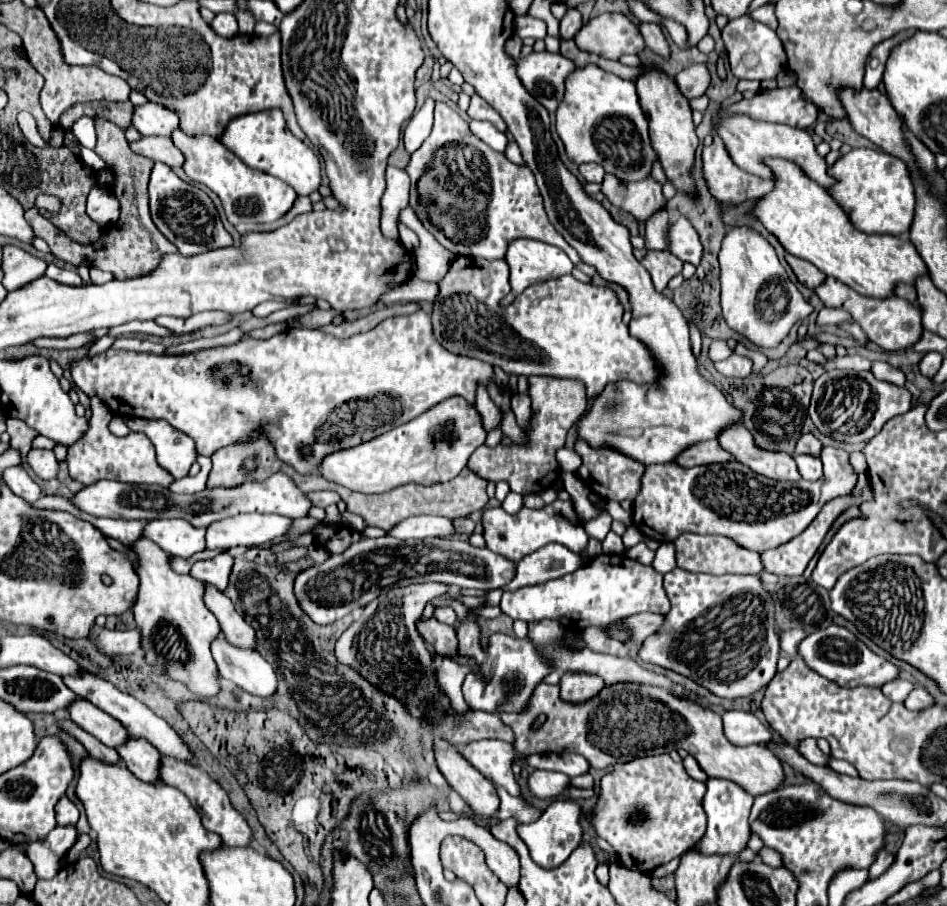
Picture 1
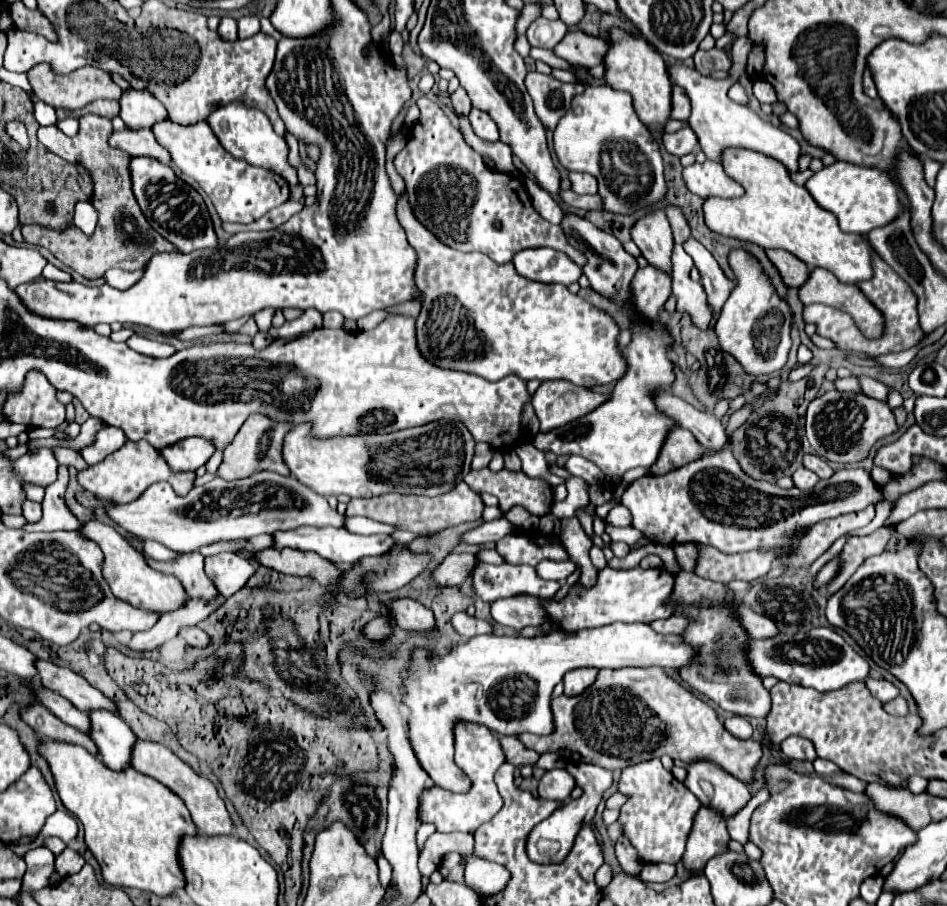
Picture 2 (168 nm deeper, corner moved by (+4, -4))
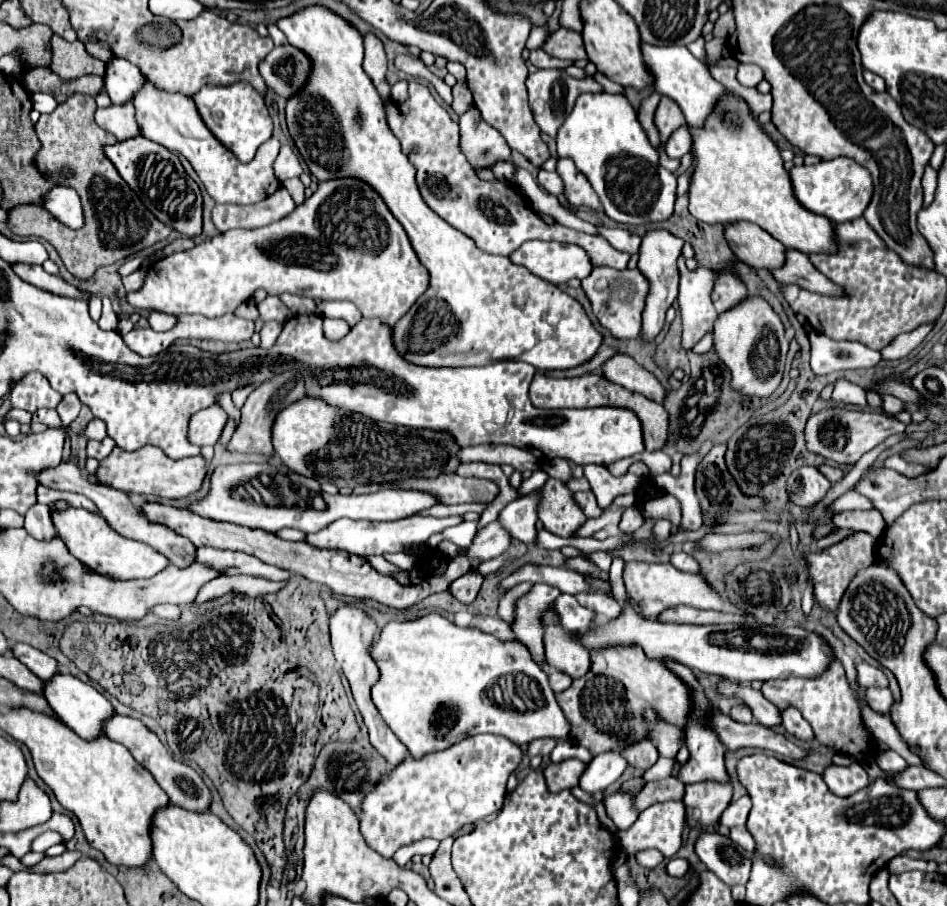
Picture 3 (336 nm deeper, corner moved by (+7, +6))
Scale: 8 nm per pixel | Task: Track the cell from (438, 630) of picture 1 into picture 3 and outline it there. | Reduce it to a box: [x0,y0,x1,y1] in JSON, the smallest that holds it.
[141,502,471,608]

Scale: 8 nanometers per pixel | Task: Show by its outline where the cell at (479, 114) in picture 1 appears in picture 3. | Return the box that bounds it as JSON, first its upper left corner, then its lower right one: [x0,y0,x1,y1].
[459,108,511,170]

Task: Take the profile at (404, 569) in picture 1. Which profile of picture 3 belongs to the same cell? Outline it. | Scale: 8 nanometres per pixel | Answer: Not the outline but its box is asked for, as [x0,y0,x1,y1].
[501,564,595,596]

